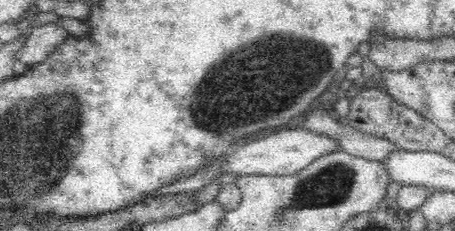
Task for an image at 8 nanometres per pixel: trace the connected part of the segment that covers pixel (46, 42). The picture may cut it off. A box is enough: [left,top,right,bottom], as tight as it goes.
[16,22,68,66]

